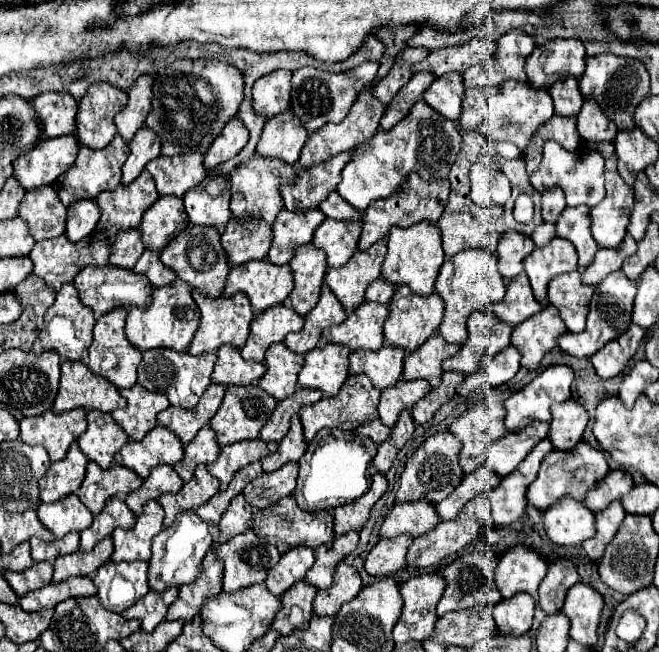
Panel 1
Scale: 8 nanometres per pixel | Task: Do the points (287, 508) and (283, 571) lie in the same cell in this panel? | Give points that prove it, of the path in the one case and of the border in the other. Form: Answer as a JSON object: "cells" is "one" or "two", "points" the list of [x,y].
{"cells":"two","points":[[281,554],[286,553],[287,551],[289,551],[289,549],[294,549],[295,547],[306,547],[314,550]]}

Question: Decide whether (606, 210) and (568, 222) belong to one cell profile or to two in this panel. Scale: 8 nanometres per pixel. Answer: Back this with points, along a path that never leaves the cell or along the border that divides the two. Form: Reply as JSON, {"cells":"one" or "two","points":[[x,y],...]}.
{"cells":"two","points":[[590,208],[590,214],[592,217],[593,239],[597,242],[597,245],[600,248]]}

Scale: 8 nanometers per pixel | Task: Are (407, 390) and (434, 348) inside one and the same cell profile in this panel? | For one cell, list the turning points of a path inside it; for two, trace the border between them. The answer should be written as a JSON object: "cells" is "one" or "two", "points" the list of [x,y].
{"cells":"two","points":[[402,378],[406,379],[407,381],[414,381],[415,379],[426,379],[427,381],[429,381],[432,388]]}

